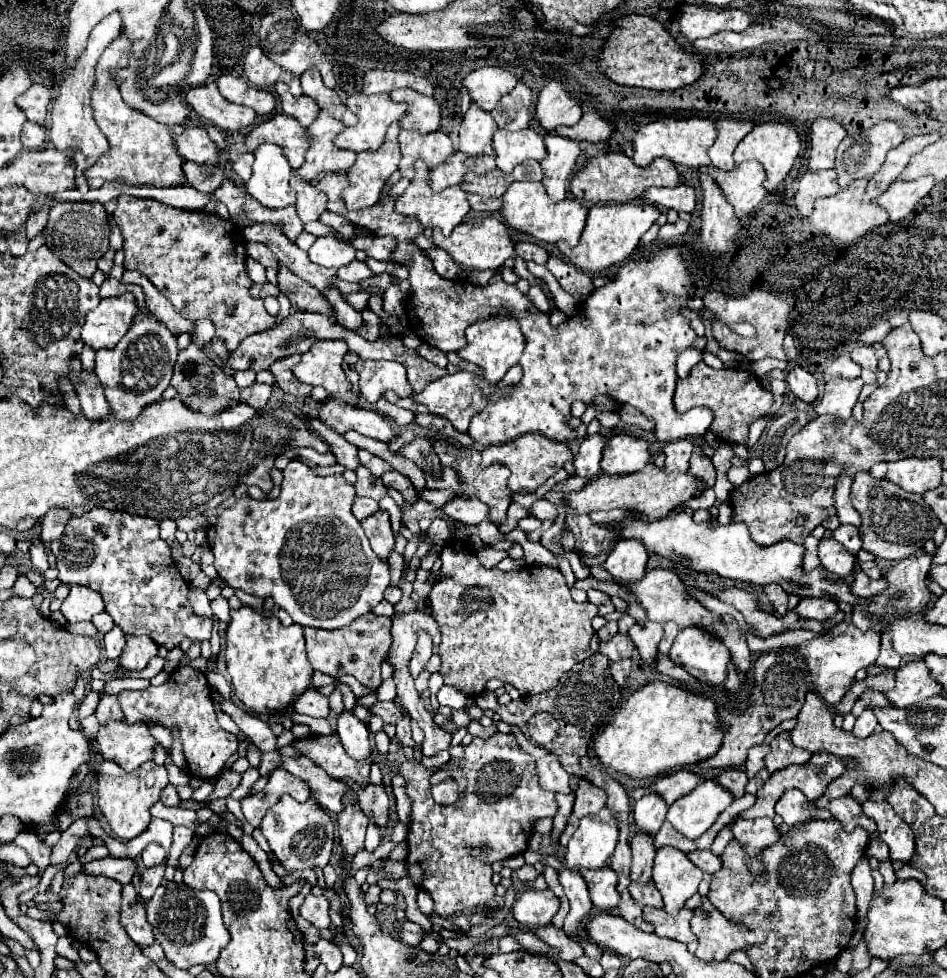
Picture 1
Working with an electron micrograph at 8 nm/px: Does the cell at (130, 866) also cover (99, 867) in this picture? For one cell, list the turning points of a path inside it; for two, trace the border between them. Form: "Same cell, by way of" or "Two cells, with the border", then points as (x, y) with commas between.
Same cell, by way of (115, 866)

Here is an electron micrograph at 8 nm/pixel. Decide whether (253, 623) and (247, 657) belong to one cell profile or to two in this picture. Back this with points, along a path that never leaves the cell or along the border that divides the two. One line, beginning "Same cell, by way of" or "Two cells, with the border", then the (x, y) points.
Same cell, by way of (252, 640)

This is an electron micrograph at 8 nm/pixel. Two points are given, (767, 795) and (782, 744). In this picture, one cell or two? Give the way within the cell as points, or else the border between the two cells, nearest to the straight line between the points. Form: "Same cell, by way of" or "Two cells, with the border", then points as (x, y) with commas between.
Two cells, with the border (771, 774), (795, 764), (803, 765), (807, 763), (810, 757), (812, 757), (812, 753)

